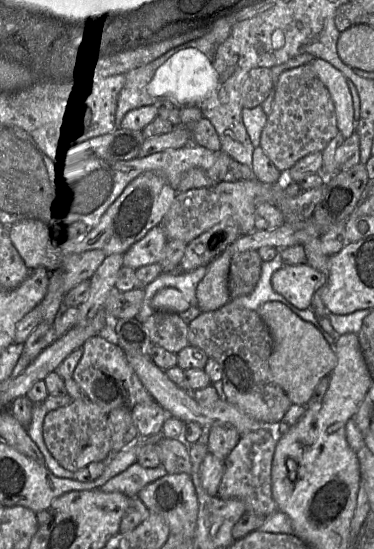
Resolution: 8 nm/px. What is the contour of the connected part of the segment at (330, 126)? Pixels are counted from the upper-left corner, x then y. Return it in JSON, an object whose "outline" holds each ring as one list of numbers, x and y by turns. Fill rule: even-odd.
{"outline":[[309,63,281,73,260,147,275,167,287,173,304,156,321,152,339,134,331,96]]}

